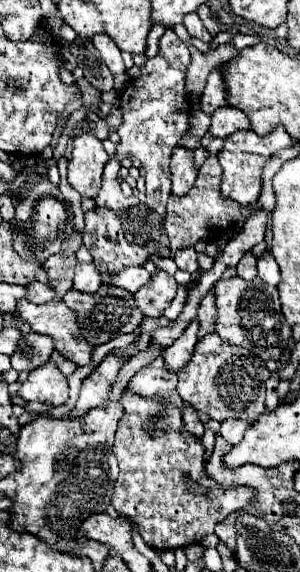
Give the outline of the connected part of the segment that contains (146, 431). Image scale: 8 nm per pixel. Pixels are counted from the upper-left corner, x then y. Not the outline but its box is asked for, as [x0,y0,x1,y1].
[111,392,255,550]

